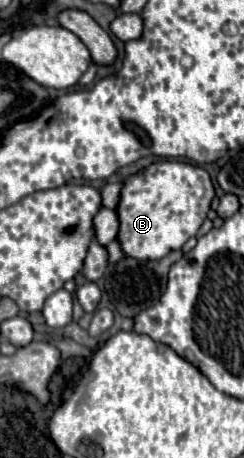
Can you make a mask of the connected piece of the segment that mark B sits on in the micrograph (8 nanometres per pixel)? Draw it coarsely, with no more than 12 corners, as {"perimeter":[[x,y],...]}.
{"perimeter":[[179,160],[127,176],[123,256],[161,260],[207,218],[209,172]]}

